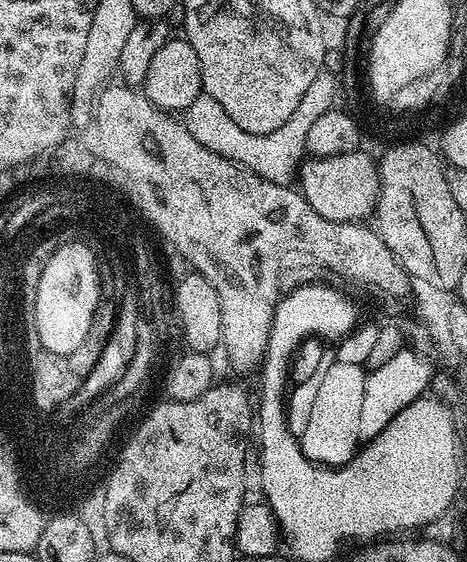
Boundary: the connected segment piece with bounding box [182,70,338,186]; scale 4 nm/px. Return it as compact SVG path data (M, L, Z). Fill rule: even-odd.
M321 70L310 82L310 90L302 94L302 102L298 102L298 110L278 130L270 134L250 134L222 110L219 102L214 102L214 98L201 94L190 102L190 106L182 113L182 123L184 129L198 142L198 146L206 146L214 154L222 158L232 160L239 164L241 168L247 168L255 176L261 176L263 180L269 180L275 184L291 185L297 179L300 165L305 159L306 134L314 126L317 118L322 118L322 114L333 111L336 100L336 88L338 90L337 77L331 76L328 70Z

